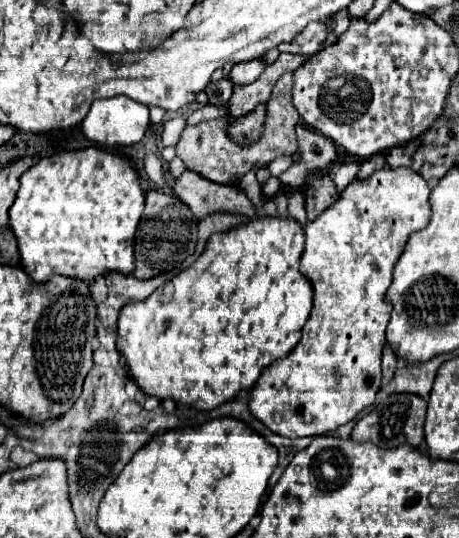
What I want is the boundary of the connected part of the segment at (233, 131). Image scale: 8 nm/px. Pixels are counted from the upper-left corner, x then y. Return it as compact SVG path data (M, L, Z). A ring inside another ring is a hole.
M259 104L251 114L235 120L227 128L227 136L239 146L249 146L251 142L257 142L263 134L265 116L267 116L267 108L265 108L265 104Z

